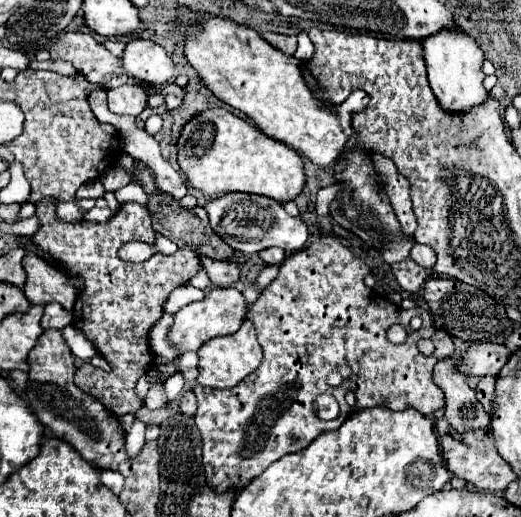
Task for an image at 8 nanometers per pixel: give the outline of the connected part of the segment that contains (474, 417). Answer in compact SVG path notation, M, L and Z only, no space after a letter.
M444 358L434 368L434 382L446 394L446 420L454 430L482 430L490 426L490 416L476 400L476 392L468 386L466 374L456 370L456 358Z

